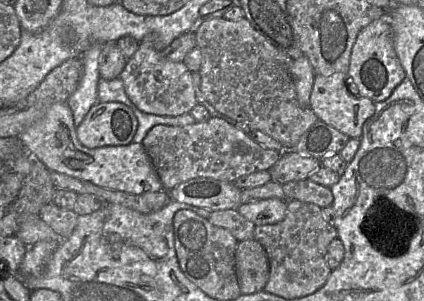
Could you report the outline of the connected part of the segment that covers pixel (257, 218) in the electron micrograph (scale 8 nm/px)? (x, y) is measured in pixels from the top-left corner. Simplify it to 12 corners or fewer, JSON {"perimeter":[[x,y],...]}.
{"perimeter":[[268,198],[237,210],[255,225],[284,219],[287,201]]}

